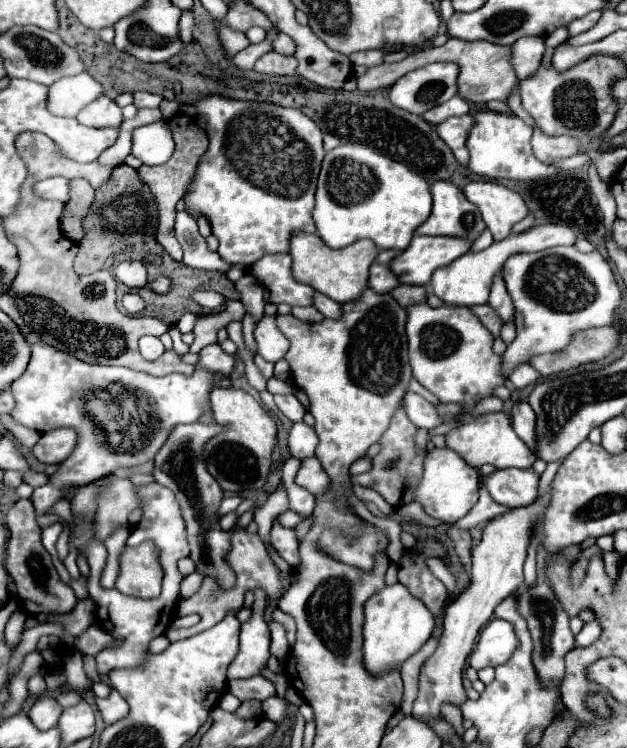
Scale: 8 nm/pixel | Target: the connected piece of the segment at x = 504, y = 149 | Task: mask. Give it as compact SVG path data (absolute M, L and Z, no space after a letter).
M482 110L476 114L476 124L468 134L468 150L470 164L468 168L486 178L504 178L504 180L520 180L520 182L546 181L550 176L558 174L558 168L540 162L532 154L530 146L532 126L528 126L522 118L514 114L500 114L492 110Z

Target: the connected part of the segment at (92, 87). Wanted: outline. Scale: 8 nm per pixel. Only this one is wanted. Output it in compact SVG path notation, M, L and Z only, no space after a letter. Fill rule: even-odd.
M86 72L76 76L64 76L48 86L48 112L54 116L74 118L80 108L96 100L102 94L102 86Z

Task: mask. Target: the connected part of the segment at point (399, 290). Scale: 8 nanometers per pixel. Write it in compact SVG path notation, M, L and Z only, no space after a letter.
M400 284L396 286L390 296L402 306L402 308L408 308L410 304L418 304L418 302L424 302L426 300L426 290L424 286L406 286L406 284Z

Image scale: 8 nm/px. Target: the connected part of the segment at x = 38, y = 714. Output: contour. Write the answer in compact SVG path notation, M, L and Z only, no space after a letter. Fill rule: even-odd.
M40 696L34 706L30 708L30 718L34 722L36 728L40 730L48 730L48 728L54 728L60 720L60 714L62 714L62 706L56 702L56 698L52 696Z

